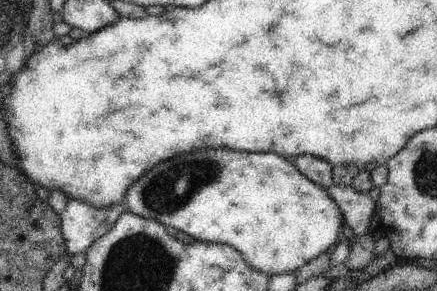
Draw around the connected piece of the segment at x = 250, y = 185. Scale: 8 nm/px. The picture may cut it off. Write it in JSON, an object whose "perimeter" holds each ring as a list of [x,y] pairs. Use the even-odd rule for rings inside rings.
{"perimeter":[[[204,149],[182,155],[142,175],[126,193],[124,204],[136,215],[159,221],[164,227],[180,229],[202,242],[234,245],[254,269],[270,275],[297,271],[330,250],[338,241],[340,227],[344,223],[342,213],[327,191],[313,184],[304,174],[300,175],[290,161],[276,153],[254,155]]]}

